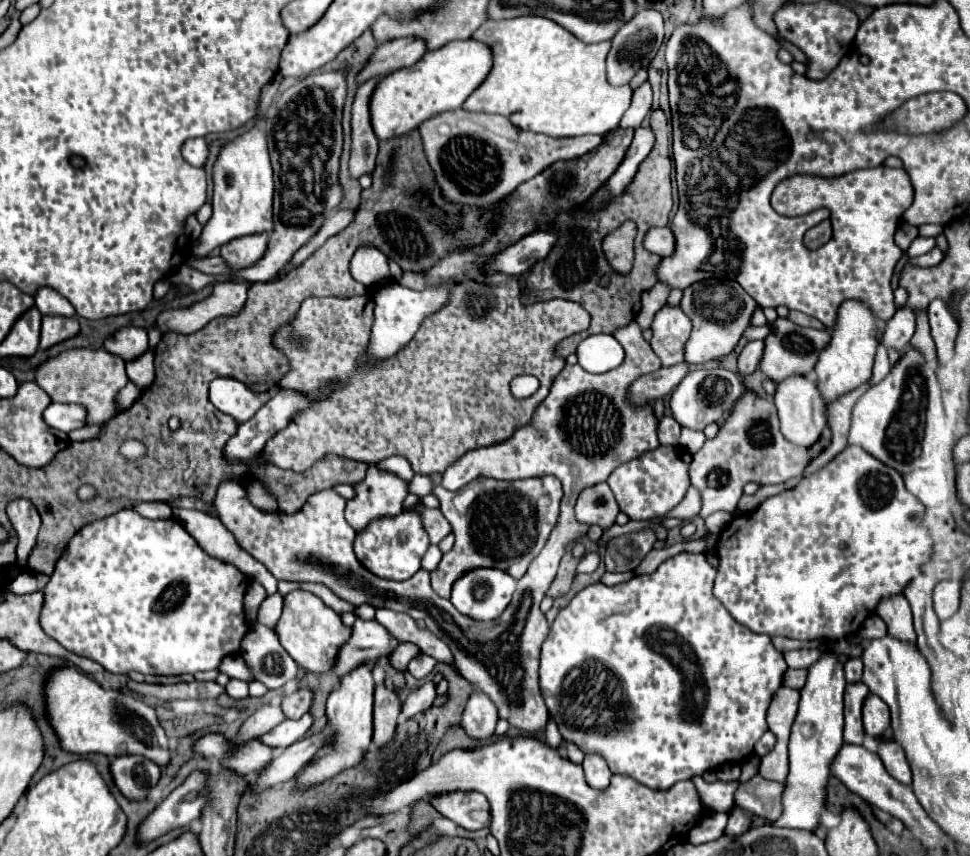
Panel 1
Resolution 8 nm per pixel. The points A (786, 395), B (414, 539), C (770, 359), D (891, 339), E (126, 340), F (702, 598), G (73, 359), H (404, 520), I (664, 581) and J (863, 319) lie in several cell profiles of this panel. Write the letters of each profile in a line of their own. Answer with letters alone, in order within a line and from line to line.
A
B H
C
D
E
F I
G
J

